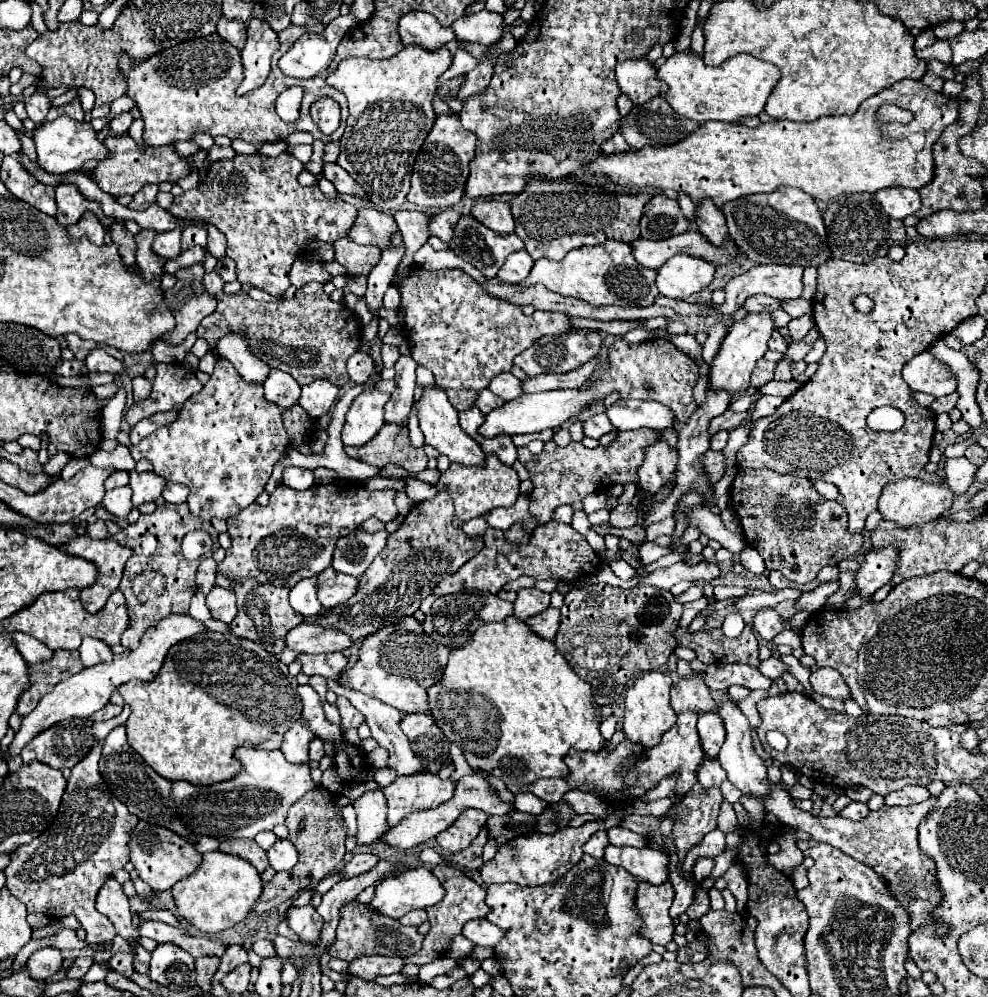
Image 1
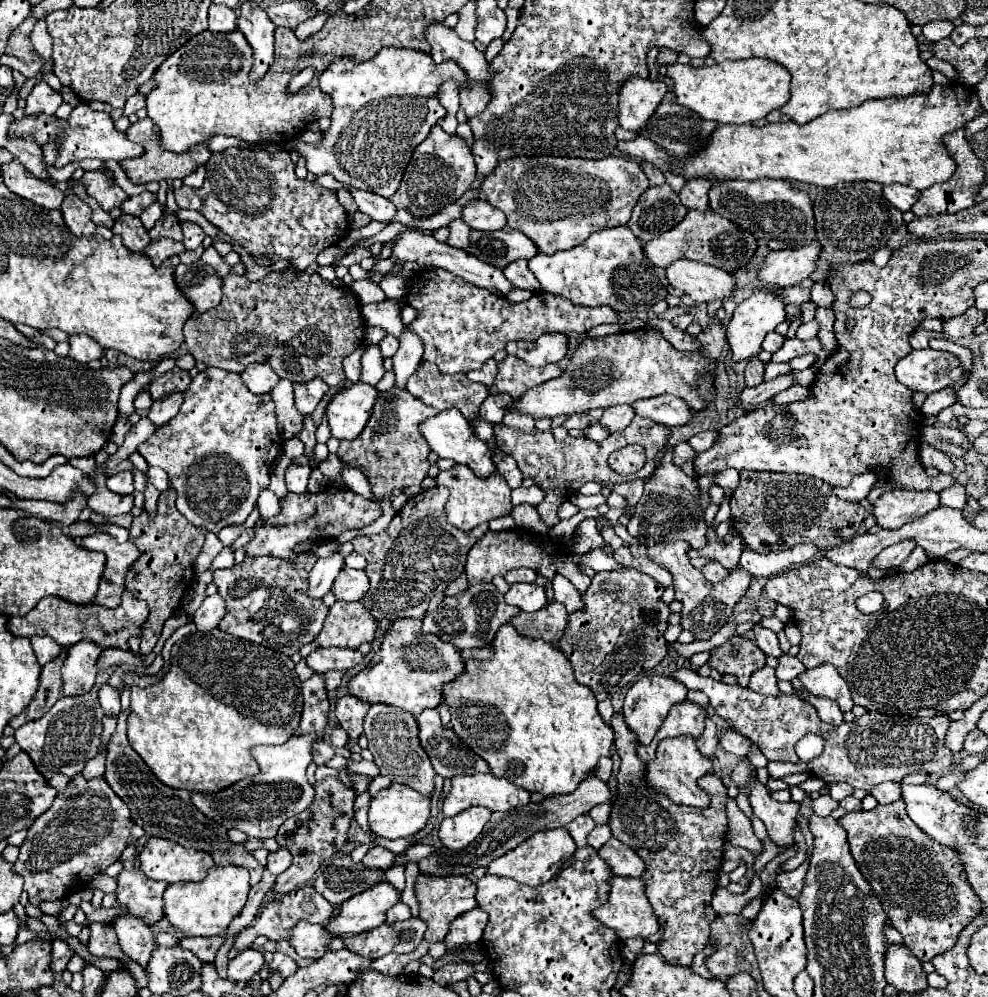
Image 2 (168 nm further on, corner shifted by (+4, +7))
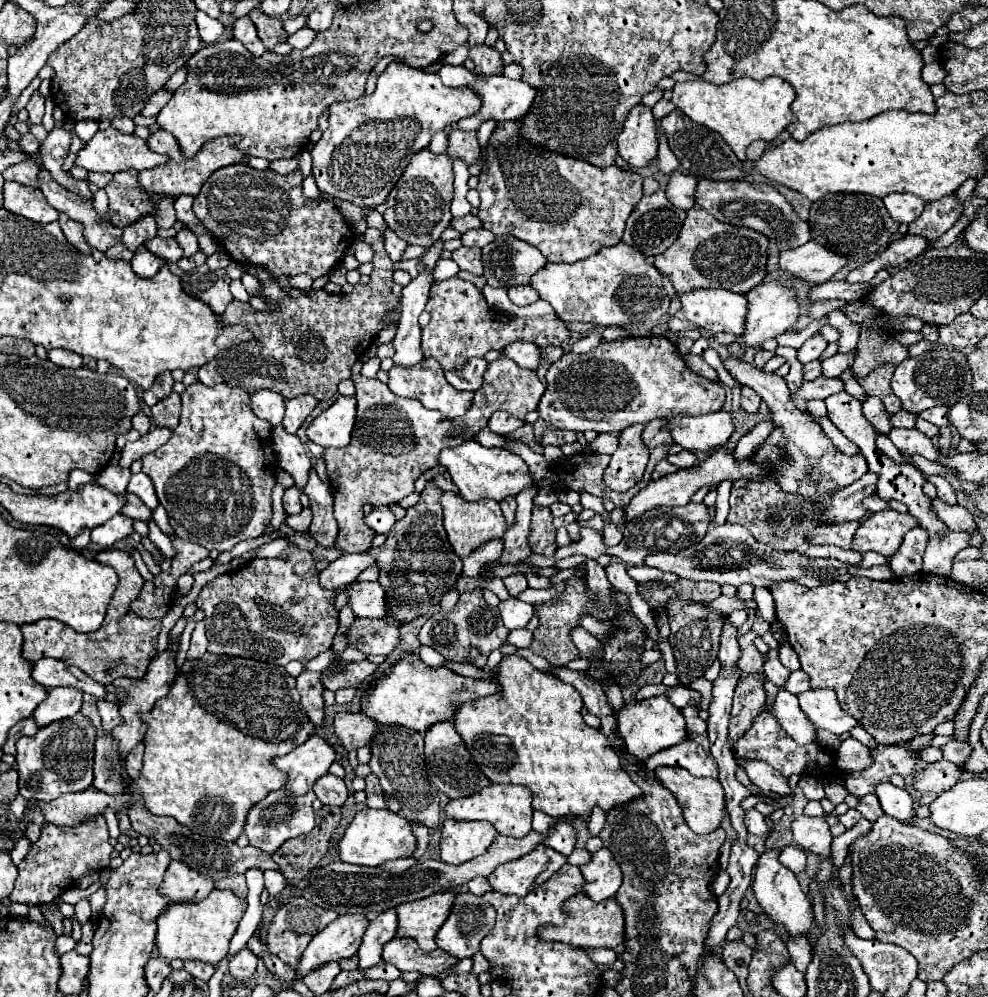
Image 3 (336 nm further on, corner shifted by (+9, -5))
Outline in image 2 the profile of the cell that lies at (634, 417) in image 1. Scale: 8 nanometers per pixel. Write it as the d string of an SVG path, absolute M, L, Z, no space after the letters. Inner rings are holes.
M661 394L631 404L633 412L641 418L649 418L663 426L681 426L691 420L691 408L671 394Z

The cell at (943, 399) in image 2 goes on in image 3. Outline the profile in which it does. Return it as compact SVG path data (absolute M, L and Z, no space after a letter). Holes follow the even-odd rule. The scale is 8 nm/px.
M936 406L936 408L930 408L930 410L924 410L924 412L920 412L920 416L924 418L924 420L928 420L930 424L934 424L934 426L948 426L948 416L946 416L946 412L948 412L948 408L946 406Z

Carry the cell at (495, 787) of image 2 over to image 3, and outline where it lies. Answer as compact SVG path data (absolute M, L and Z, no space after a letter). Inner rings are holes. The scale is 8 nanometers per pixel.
M490 784L476 796L450 800L446 806L446 814L454 820L488 820L494 824L498 834L522 838L530 832L530 818L532 818L532 792L524 786L500 786Z

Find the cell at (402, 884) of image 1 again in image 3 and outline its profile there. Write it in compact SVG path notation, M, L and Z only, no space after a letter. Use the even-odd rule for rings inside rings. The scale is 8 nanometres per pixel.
M350 914L338 916L324 930L320 930L304 950L298 966L296 980L302 980L306 974L328 962L340 962L342 958L350 958L360 948L360 936L368 926L366 916Z

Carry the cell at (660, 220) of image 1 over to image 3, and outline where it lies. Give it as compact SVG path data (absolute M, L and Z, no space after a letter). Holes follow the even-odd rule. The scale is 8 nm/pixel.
M658 190L658 192L650 194L650 196L642 196L640 202L636 204L636 208L632 210L628 222L626 222L626 230L624 230L622 242L626 242L628 246L640 250L644 256L662 254L678 238L680 228L684 224L684 218L686 218L686 212L676 208L674 204L670 204L662 190Z

